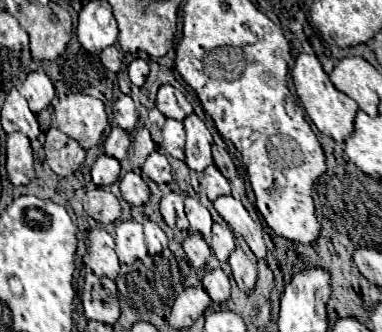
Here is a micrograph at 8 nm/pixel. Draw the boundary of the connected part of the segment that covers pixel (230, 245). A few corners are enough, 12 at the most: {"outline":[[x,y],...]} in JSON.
{"outline":[[205,194],[199,200],[213,216],[209,246],[219,262],[235,250],[235,236]]}

